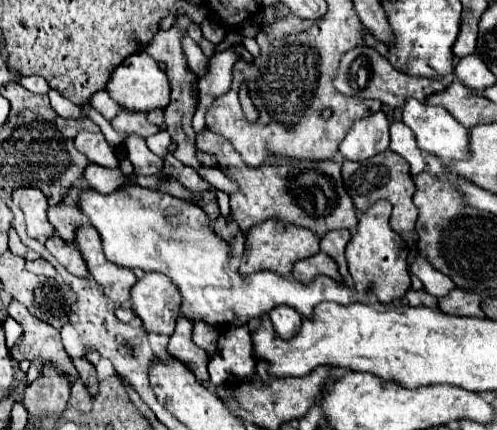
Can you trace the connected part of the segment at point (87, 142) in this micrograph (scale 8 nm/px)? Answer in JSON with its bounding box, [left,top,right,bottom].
[74,131,118,169]

